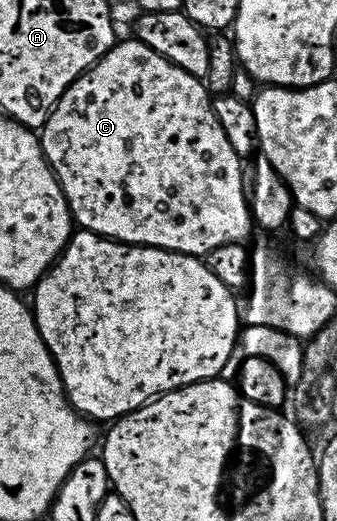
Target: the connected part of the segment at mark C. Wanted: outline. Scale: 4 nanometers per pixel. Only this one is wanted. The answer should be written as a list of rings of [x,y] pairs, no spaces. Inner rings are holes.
[[[141,39],[133,40],[119,40],[95,65],[81,73],[54,104],[40,130],[42,150],[50,168],[62,184],[73,224],[78,229],[87,229],[99,237],[108,237],[111,241],[125,241],[128,245],[155,245],[158,249],[190,253],[194,257],[202,257],[211,249],[225,245],[227,241],[245,242],[245,237],[249,235],[250,229],[252,230],[252,218],[248,193],[244,188],[244,173],[242,177],[244,161],[236,151],[232,151],[232,143],[228,143],[228,135],[224,135],[224,127],[220,127],[216,119],[212,94],[206,88],[203,78],[193,77],[188,71],[176,67],[167,57],[148,47]],[[118,183],[121,185],[120,197],[127,204],[118,204]]]

